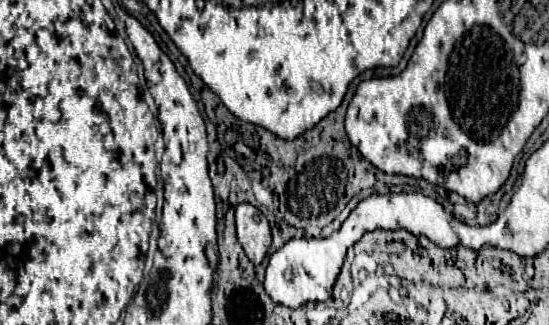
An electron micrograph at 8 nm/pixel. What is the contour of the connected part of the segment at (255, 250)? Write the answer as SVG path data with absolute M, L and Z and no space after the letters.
M240 203L236 207L236 231L246 257L254 265L260 265L272 241L268 219L254 205Z

